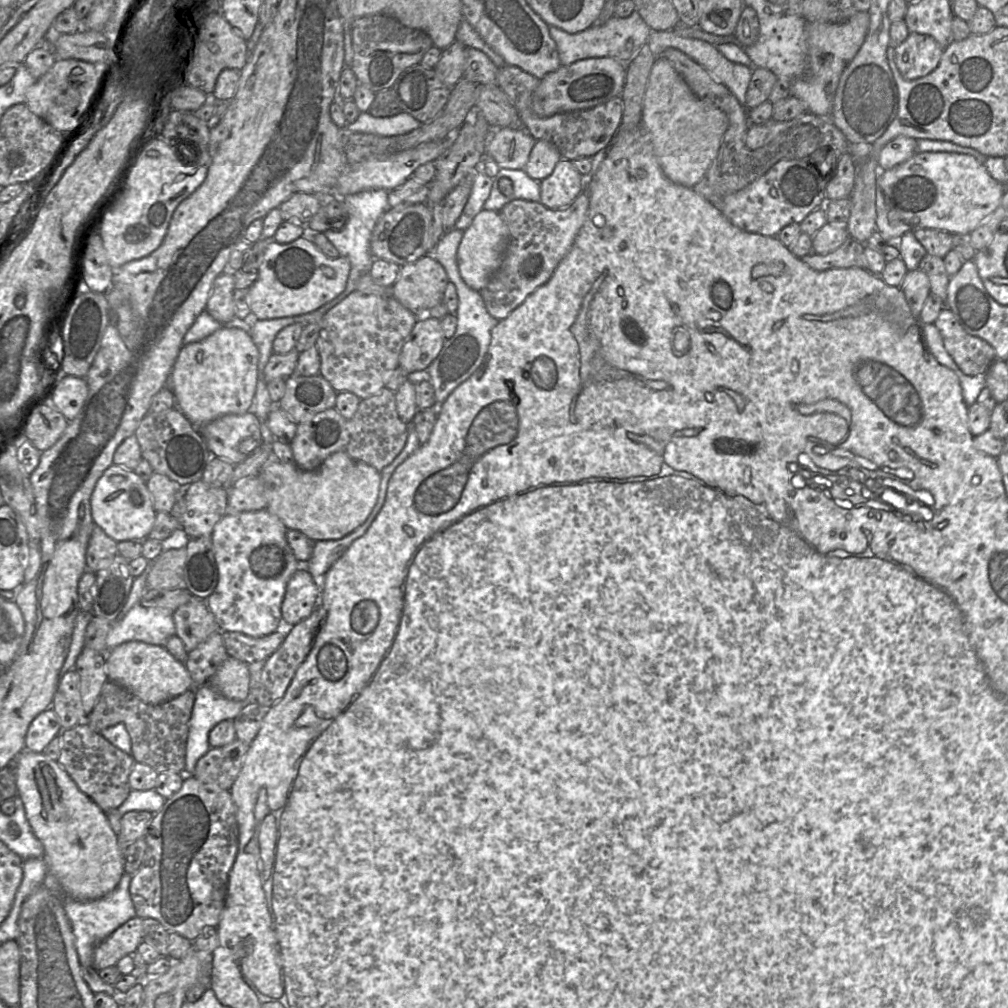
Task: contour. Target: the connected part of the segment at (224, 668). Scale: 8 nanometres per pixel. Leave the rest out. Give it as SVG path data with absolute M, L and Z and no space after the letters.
M228 657L207 684L228 699L243 701L248 697L250 690L248 664L236 658Z

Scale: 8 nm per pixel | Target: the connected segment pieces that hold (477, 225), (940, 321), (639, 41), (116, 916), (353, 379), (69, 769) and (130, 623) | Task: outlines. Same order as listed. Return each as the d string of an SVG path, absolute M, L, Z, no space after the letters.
M481 210L464 235L457 251L457 265L463 281L476 291L482 290L500 267L509 238L509 231L499 212Z
M945 306L934 324L942 336L946 351L964 374L976 376L987 372L996 359L995 350L988 342L968 334Z
M636 10L626 18L613 16L601 26L591 26L575 34L567 33L555 26L548 26L548 29L551 38L556 43L559 60L563 66L578 60L599 57L609 57L622 63L628 63L647 43L652 31Z
M124 872L117 887L97 900L78 901L68 897L62 900L75 936L75 946L81 967L93 966L94 949L117 928L136 916L129 889L131 880L132 876Z
M351 292L321 318L321 330L315 343L321 358L319 374L336 392L352 392L361 400L380 392L388 375L398 367L405 340L417 320L417 316L393 296Z
M86 722L61 731L61 749L57 762L77 787L104 812L120 807L131 791L129 775L136 761L91 729Z
M140 604L132 607L123 619L111 624L106 639L107 651L128 641L164 646L167 639L175 635L173 612Z

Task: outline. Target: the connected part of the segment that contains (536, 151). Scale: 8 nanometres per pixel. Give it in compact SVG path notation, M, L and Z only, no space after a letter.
M537 140L523 170L536 181L542 181L552 174L561 158L553 144L545 140Z

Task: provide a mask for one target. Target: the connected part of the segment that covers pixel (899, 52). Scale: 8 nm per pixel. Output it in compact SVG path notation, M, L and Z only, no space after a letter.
M910 33L905 41L895 46L896 66L909 81L923 78L938 67L944 49L929 35Z

